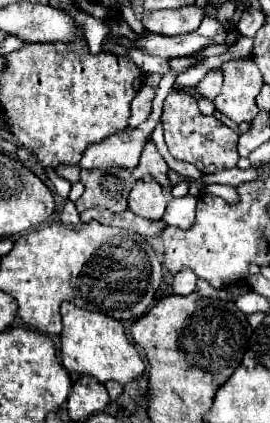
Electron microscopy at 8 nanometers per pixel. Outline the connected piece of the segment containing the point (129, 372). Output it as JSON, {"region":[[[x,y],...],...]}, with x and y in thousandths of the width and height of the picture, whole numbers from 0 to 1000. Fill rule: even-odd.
{"region":[[[263,716],[226,721],[226,749],[233,749],[226,858],[256,882],[337,887],[374,905],[433,901],[448,910],[470,910],[530,887],[537,858],[500,816],[470,801],[448,759],[411,754],[381,740],[293,730]]]}

